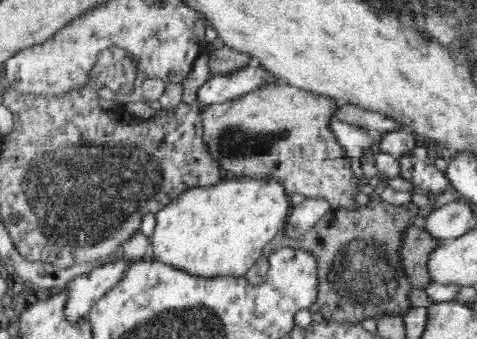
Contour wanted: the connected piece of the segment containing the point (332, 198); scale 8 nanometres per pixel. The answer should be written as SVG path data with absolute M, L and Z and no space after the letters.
M277 79L266 81L229 102L204 107L201 111L202 138L208 154L235 177L262 175L264 178L279 178L289 195L298 192L307 198L322 198L332 208L341 208L343 212L360 210L364 205L360 204L356 196L362 190L362 180L352 170L352 157L346 154L331 128L340 104L334 98L302 90Z

